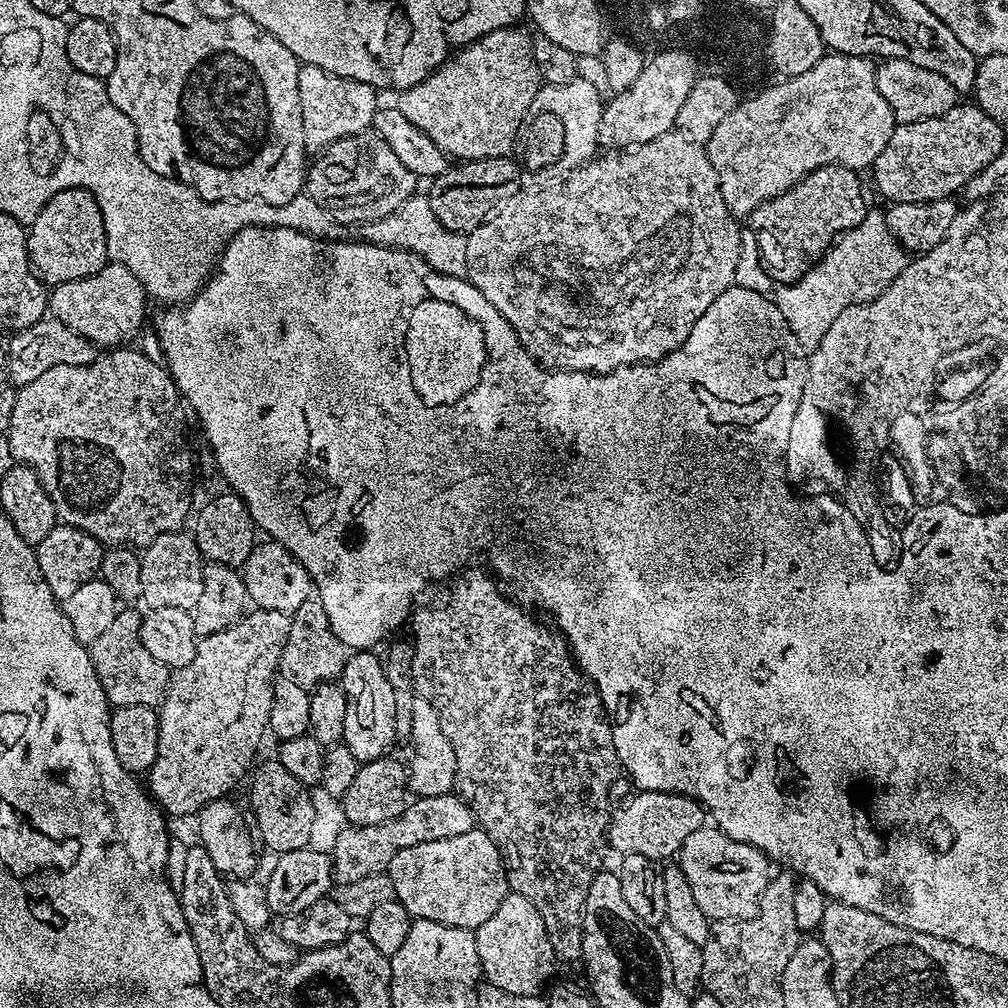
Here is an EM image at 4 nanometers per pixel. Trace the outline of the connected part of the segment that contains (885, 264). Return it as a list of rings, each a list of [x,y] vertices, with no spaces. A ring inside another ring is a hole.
[[[870,210],[863,222],[848,232],[841,232],[832,241],[832,247],[799,280],[779,285],[774,292],[774,303],[782,318],[786,318],[797,345],[804,347],[805,344],[805,349],[811,350],[816,348],[822,334],[830,328],[830,322],[834,322],[842,310],[851,304],[866,304],[882,294],[904,269],[905,263],[906,253],[890,234],[884,212]]]

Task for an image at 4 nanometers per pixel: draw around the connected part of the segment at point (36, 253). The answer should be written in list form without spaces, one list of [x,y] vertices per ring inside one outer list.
[[[84,188],[62,190],[42,206],[38,218],[27,229],[28,261],[33,273],[48,286],[74,282],[90,274],[98,274],[109,263],[106,230],[100,207],[92,193]]]

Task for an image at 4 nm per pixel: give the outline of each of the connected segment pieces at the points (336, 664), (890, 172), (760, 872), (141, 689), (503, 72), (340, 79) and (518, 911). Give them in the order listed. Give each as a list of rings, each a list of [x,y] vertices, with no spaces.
[[[319,599],[302,602],[302,606],[298,606],[298,610],[291,613],[291,617],[290,634],[282,650],[279,675],[290,678],[290,682],[298,682],[298,686],[309,690],[318,687],[319,684],[339,681],[350,652],[328,625],[326,610],[322,610]]]
[[[960,102],[938,118],[897,123],[890,142],[886,142],[886,148],[872,164],[870,174],[876,179],[876,188],[885,196],[885,201],[894,204],[955,197],[974,174],[998,158],[1005,142],[1006,130],[1002,125],[975,103]]]
[[[702,826],[686,838],[678,853],[678,866],[682,874],[686,874],[686,882],[690,882],[690,890],[694,890],[694,899],[702,914],[706,914],[709,921],[717,920],[749,920],[760,909],[760,899],[766,890],[770,879],[770,861],[764,853],[759,852],[752,844],[732,840],[727,834],[715,826]]]
[[[132,606],[119,609],[110,622],[110,627],[90,645],[94,670],[98,674],[98,682],[102,682],[102,690],[106,694],[109,705],[116,708],[126,706],[156,706],[164,699],[164,691],[168,685],[170,669],[158,662],[145,650],[139,638],[141,613]]]
[[[516,26],[494,29],[492,32],[486,32],[483,36],[477,37],[476,40],[471,40],[468,44],[455,49],[439,67],[428,73],[423,80],[410,85],[408,88],[397,91],[395,93],[396,100],[394,100],[394,107],[405,118],[410,118],[410,122],[414,122],[414,126],[418,126],[418,130],[422,130],[422,134],[426,134],[426,138],[430,138],[430,142],[434,142],[434,146],[442,149],[444,155],[449,158],[457,156],[460,160],[480,160],[480,162],[486,162],[491,156],[509,155],[513,151],[516,142],[518,126],[522,122],[522,118],[526,114],[526,110],[530,106],[534,94],[542,87],[538,70],[532,65],[532,42],[529,33],[519,32],[518,29],[519,27]]]
[[[301,64],[298,70],[298,102],[302,108],[302,138],[305,149],[309,153],[319,154],[332,143],[338,142],[343,136],[371,129],[378,107],[376,96],[378,96],[377,89],[373,88],[371,84],[327,72],[313,64]]]
[[[515,894],[505,896],[498,910],[494,910],[494,914],[490,914],[490,918],[486,918],[486,922],[474,931],[480,971],[487,983],[498,986],[498,990],[506,990],[506,994],[539,996],[545,991],[546,985],[553,979],[552,967],[557,967],[558,961],[550,946],[542,914],[538,914],[526,898]]]

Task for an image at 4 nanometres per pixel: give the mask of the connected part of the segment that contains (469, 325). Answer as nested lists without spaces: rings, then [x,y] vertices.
[[[408,308],[408,332],[400,332],[400,364],[408,367],[408,388],[414,389],[416,401],[428,412],[455,410],[486,378],[488,364],[494,357],[488,353],[488,328],[477,316],[466,314],[465,308],[448,308],[448,316],[440,316],[440,308],[424,308],[424,316],[416,316],[416,308]]]

